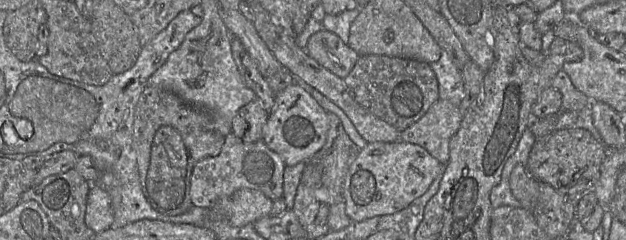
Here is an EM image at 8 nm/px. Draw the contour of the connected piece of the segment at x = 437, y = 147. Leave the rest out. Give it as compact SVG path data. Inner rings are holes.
M437 100L420 120L401 132L400 141L421 146L441 164L447 165L450 140L462 119L459 106Z

